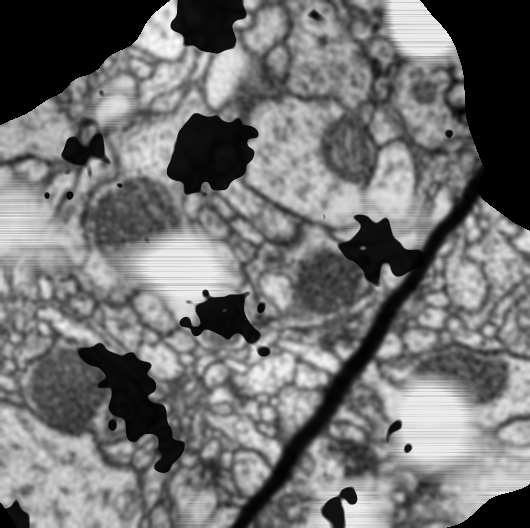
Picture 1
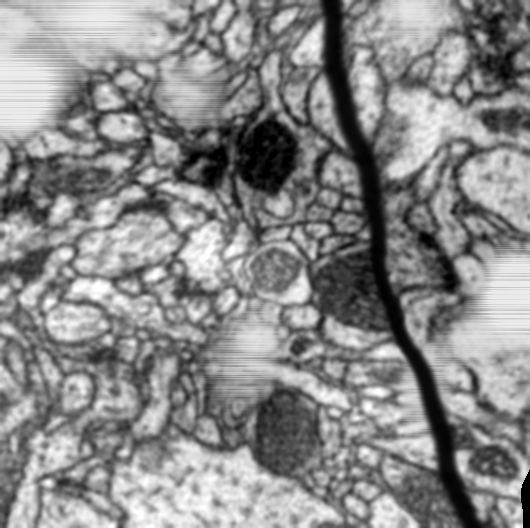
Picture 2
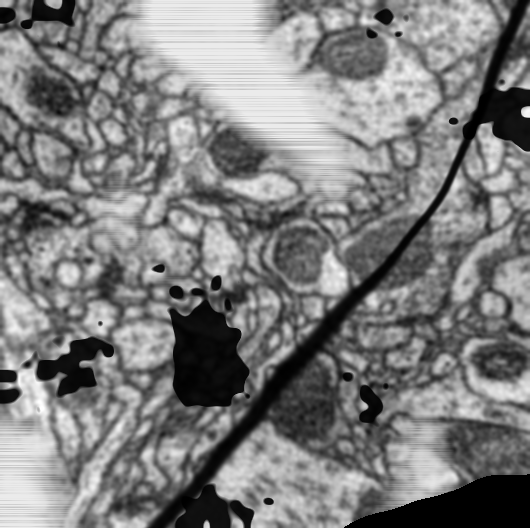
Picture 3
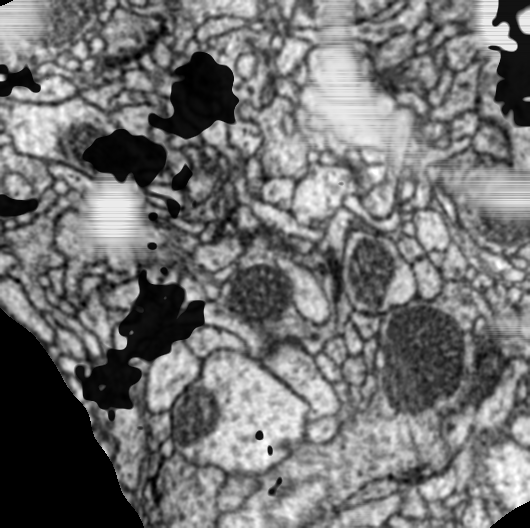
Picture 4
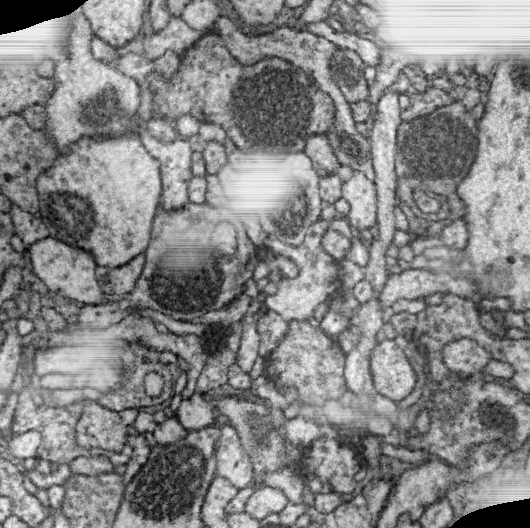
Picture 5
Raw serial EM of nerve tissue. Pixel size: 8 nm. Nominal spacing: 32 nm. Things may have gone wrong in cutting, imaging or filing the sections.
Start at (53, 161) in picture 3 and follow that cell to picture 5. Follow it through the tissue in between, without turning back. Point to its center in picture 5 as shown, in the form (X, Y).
(219, 493)

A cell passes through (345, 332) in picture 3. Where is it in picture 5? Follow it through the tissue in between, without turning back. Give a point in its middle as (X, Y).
(361, 110)

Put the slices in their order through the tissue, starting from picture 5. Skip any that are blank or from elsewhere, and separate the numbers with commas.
5, 2, 1, 4, 3

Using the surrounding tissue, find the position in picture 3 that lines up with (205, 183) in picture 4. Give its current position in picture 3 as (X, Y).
(121, 171)

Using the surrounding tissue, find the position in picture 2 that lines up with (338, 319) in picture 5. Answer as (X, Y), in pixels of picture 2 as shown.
(159, 282)

